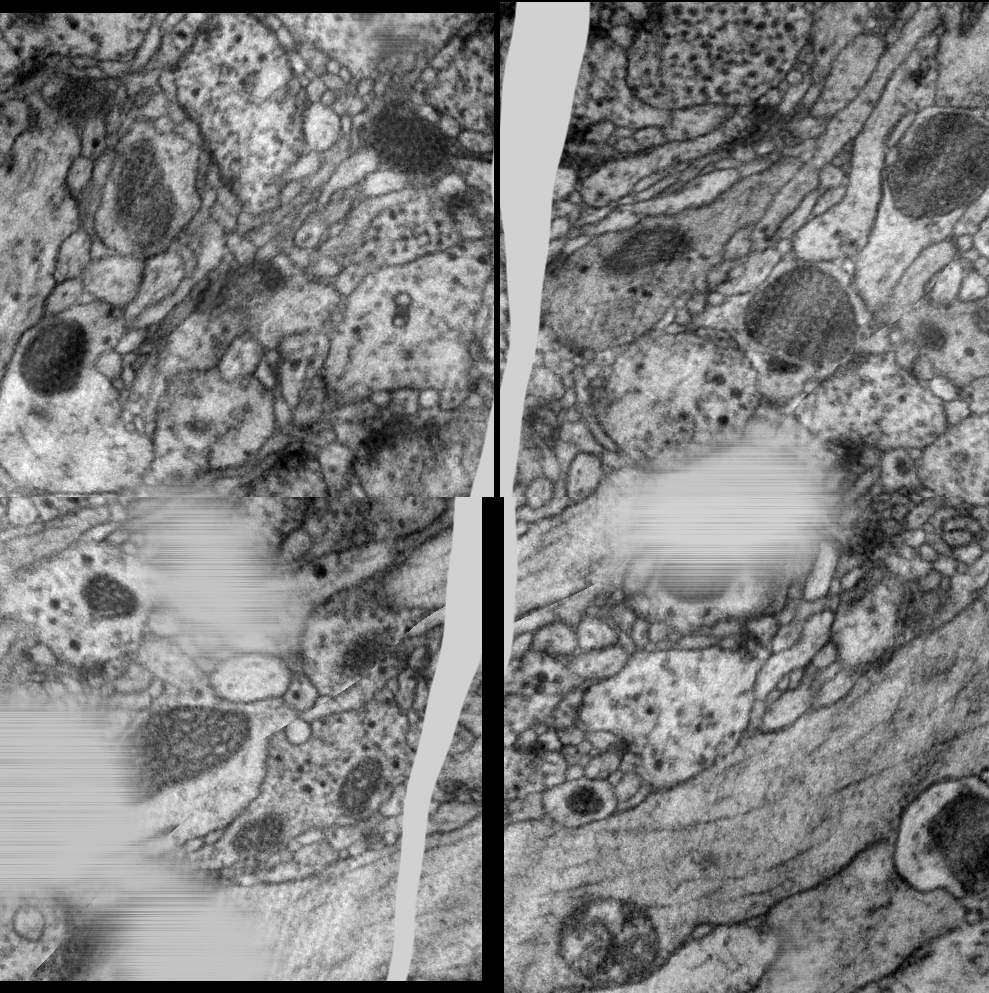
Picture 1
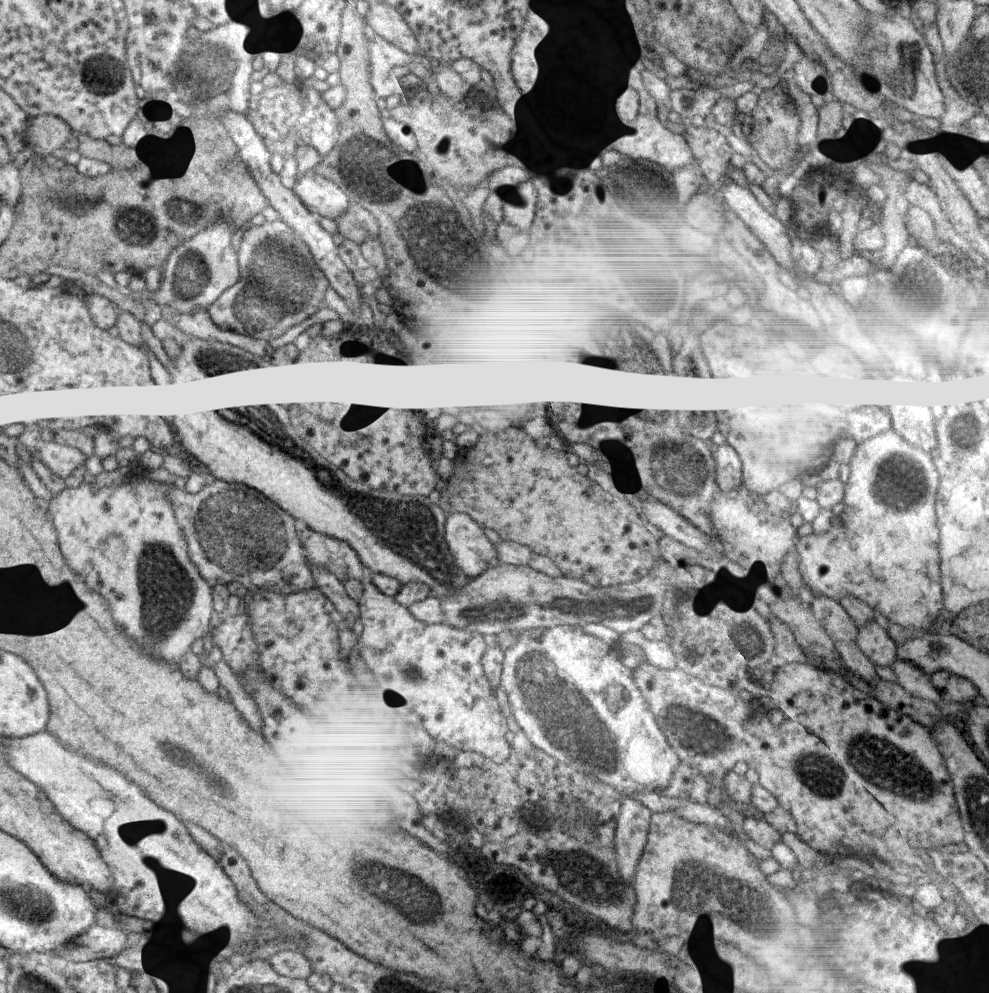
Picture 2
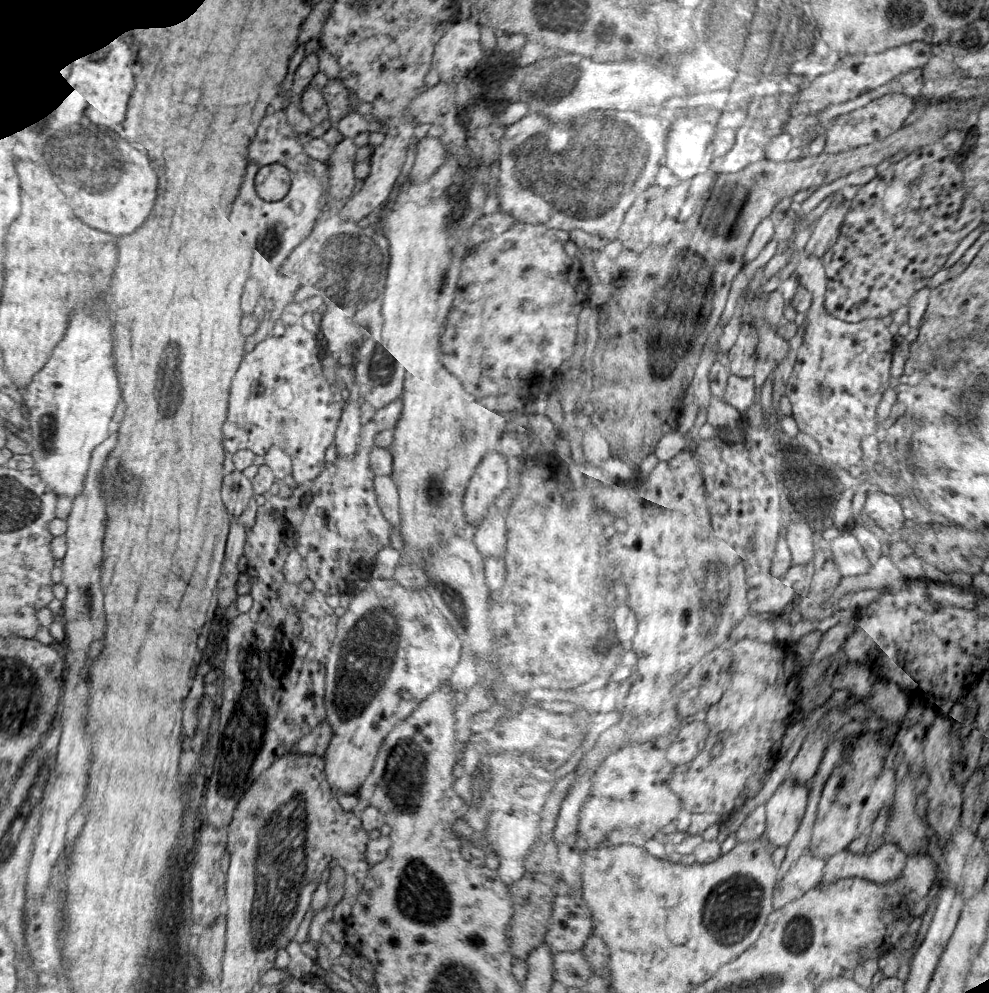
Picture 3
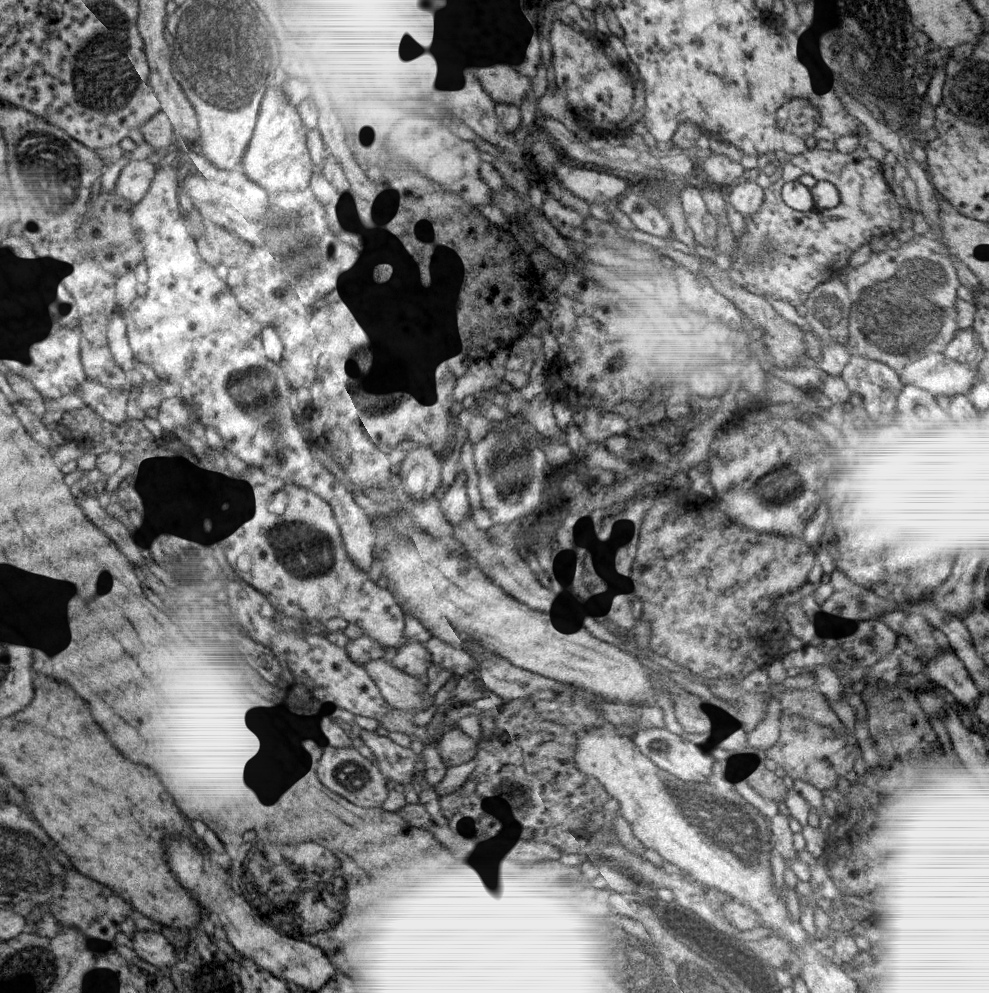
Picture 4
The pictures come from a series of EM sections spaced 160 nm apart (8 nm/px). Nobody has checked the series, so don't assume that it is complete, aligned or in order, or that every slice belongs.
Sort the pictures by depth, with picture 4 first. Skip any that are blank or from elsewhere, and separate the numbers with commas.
4, 1, 3, 2

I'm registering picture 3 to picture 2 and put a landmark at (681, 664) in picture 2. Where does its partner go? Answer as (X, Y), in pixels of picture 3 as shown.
(461, 750)

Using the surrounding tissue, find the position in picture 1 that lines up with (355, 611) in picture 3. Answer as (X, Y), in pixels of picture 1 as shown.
(383, 684)

